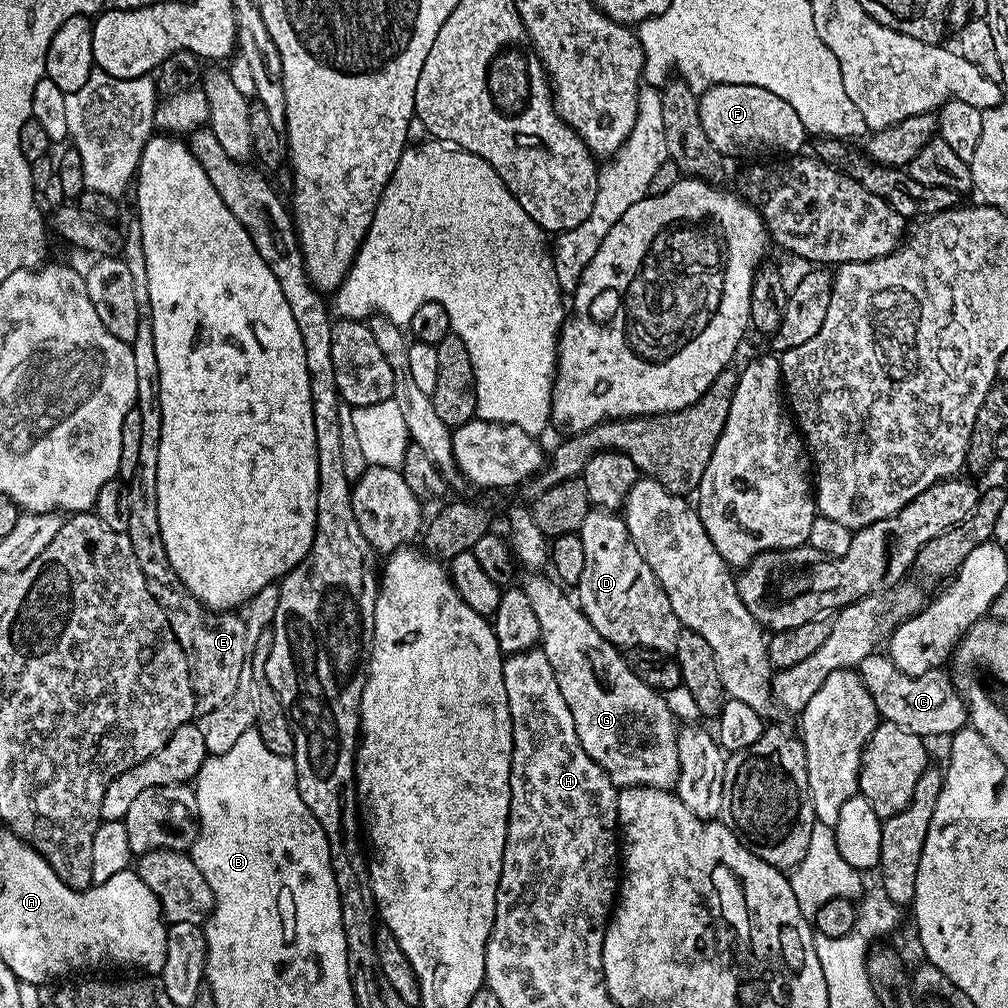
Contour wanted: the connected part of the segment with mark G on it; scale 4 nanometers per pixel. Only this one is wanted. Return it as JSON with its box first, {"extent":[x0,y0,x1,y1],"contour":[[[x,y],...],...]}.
{"extent":[522,571,680,789],"contour":[[[525,571],[523,575],[522,591],[538,617],[539,647],[543,648],[546,658],[550,658],[554,678],[558,678],[558,690],[562,690],[562,698],[566,698],[566,706],[570,706],[570,718],[574,718],[574,730],[578,730],[578,742],[582,742],[582,750],[586,750],[586,754],[590,754],[590,758],[594,758],[594,762],[602,766],[602,770],[617,789],[671,789],[680,773],[676,741],[678,721],[672,715],[663,695],[646,686],[646,682],[642,682],[642,678],[638,678],[630,670],[624,660],[624,652],[617,645],[602,638],[598,630],[594,630],[579,603],[573,597],[571,600],[559,583],[551,579],[548,581],[544,577],[546,575],[539,571]]]}

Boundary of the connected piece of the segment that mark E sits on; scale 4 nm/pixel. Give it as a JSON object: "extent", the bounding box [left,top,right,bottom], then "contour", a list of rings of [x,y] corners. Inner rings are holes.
{"extent":[139,534,250,713],"contour":[[[159,534],[152,536],[152,544],[154,549],[143,549],[139,555],[142,574],[159,589],[158,599],[166,614],[166,622],[170,622],[170,630],[174,630],[174,638],[186,654],[192,688],[196,691],[197,713],[213,712],[238,690],[242,666],[250,656],[250,649],[246,646],[246,626],[235,611],[217,612],[194,598],[194,594],[190,594],[174,574]]]}

